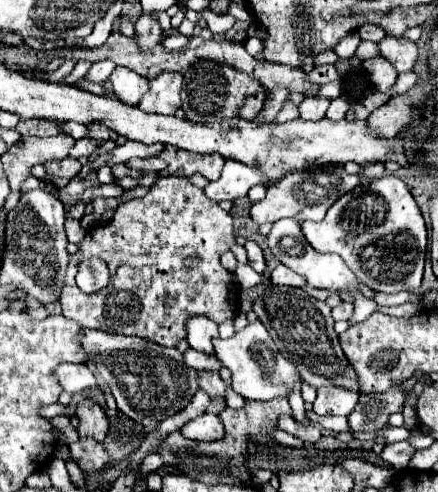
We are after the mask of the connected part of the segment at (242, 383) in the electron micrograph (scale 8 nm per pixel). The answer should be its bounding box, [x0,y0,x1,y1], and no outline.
[213,322,299,400]

